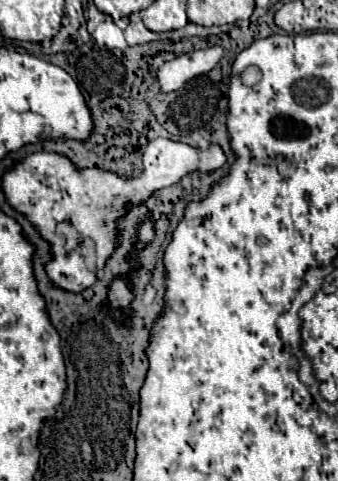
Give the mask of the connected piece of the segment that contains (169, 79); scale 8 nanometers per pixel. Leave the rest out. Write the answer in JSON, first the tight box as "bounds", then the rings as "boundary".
{"bounds":[157,47,223,93],"boundary":[[[209,47],[203,51],[185,53],[173,61],[167,61],[157,73],[161,91],[167,91],[167,93],[175,91],[175,89],[183,87],[183,83],[187,79],[209,73],[219,63],[221,55],[223,55],[221,47]]]}

